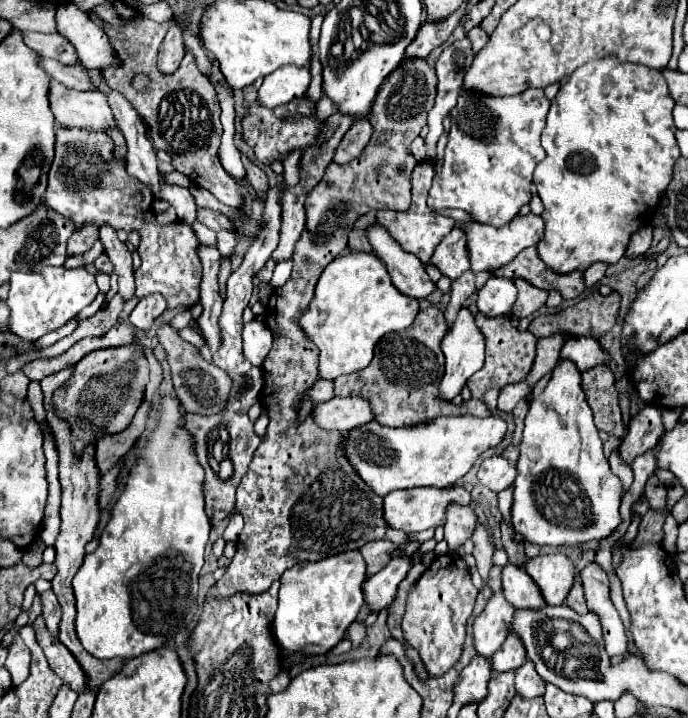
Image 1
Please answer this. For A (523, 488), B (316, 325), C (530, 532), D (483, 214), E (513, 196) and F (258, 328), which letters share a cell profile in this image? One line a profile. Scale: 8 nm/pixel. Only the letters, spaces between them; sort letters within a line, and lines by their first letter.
A C
B
D E
F

